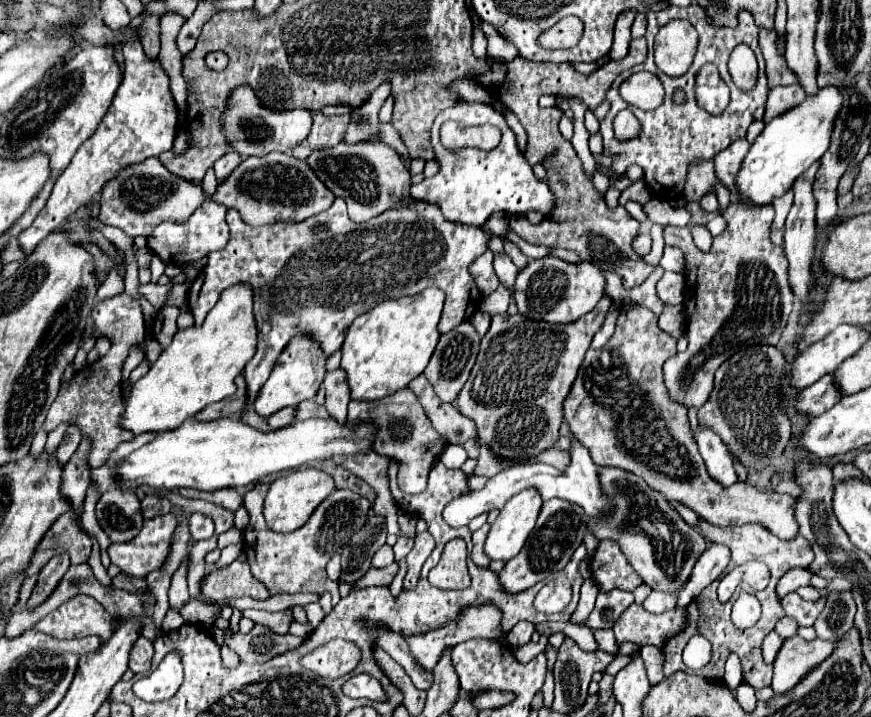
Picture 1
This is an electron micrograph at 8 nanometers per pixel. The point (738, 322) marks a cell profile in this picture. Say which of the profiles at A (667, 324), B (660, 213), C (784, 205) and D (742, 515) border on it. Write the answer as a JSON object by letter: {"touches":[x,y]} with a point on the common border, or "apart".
{"A":{"touches":[685,318]},"B":{"touches":[676,226]},"C":{"touches":[774,216]},"D":{"touches":[666,385]}}

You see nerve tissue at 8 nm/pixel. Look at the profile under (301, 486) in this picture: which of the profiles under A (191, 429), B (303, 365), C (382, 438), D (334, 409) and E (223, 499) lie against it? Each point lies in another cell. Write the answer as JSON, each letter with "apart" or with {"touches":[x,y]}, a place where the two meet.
{"A":{"touches":[287,471]},"B":"apart","C":"apart","D":"apart","E":"apart"}

